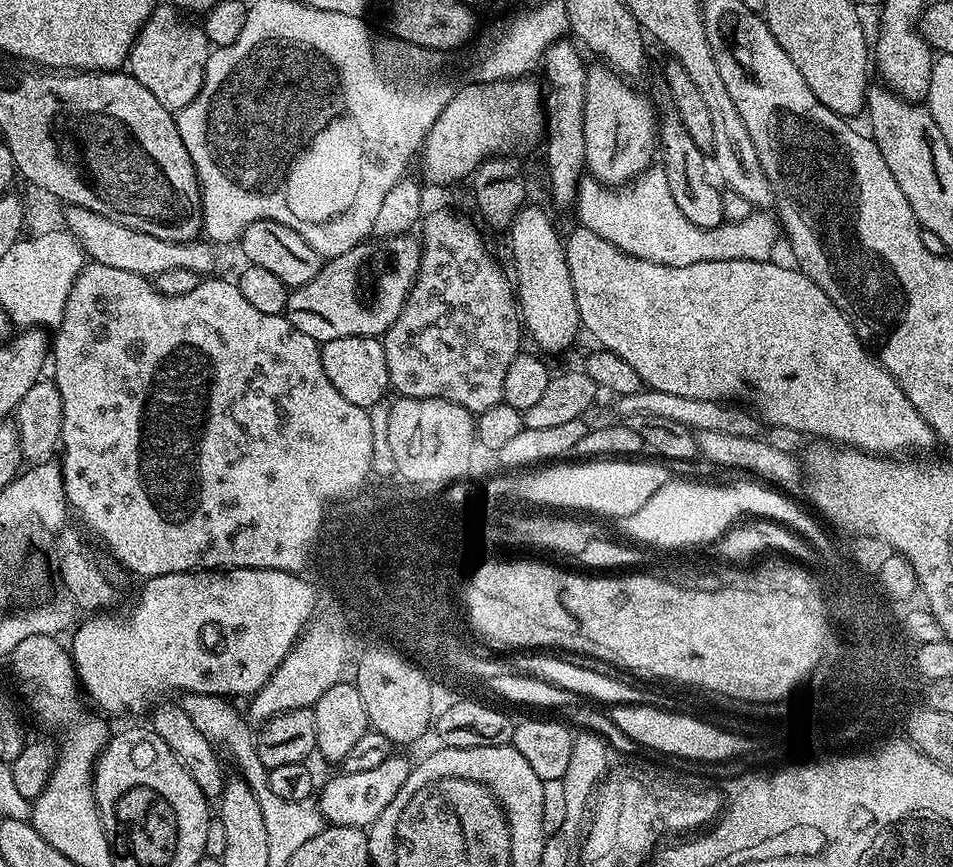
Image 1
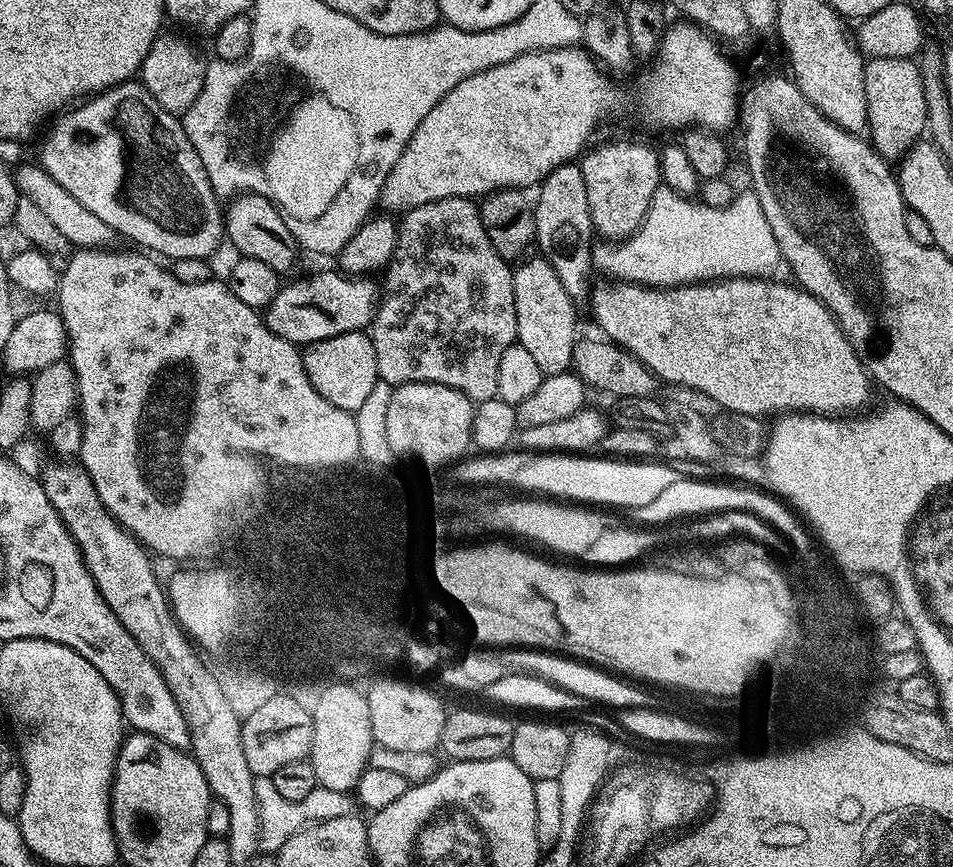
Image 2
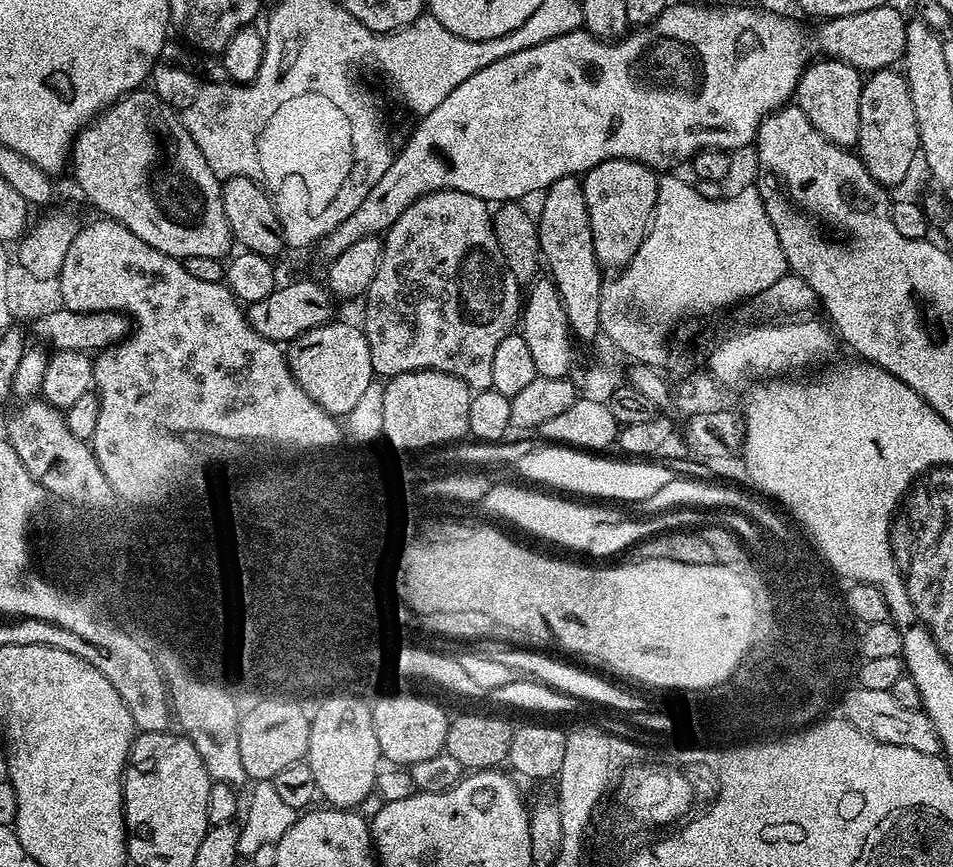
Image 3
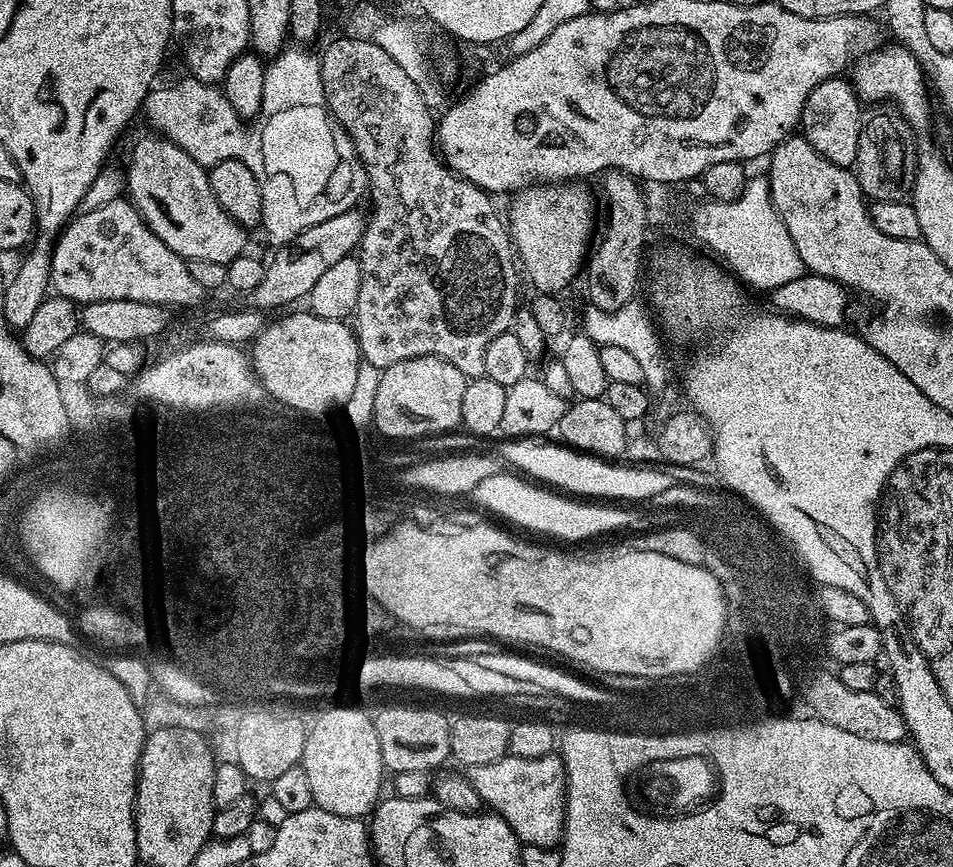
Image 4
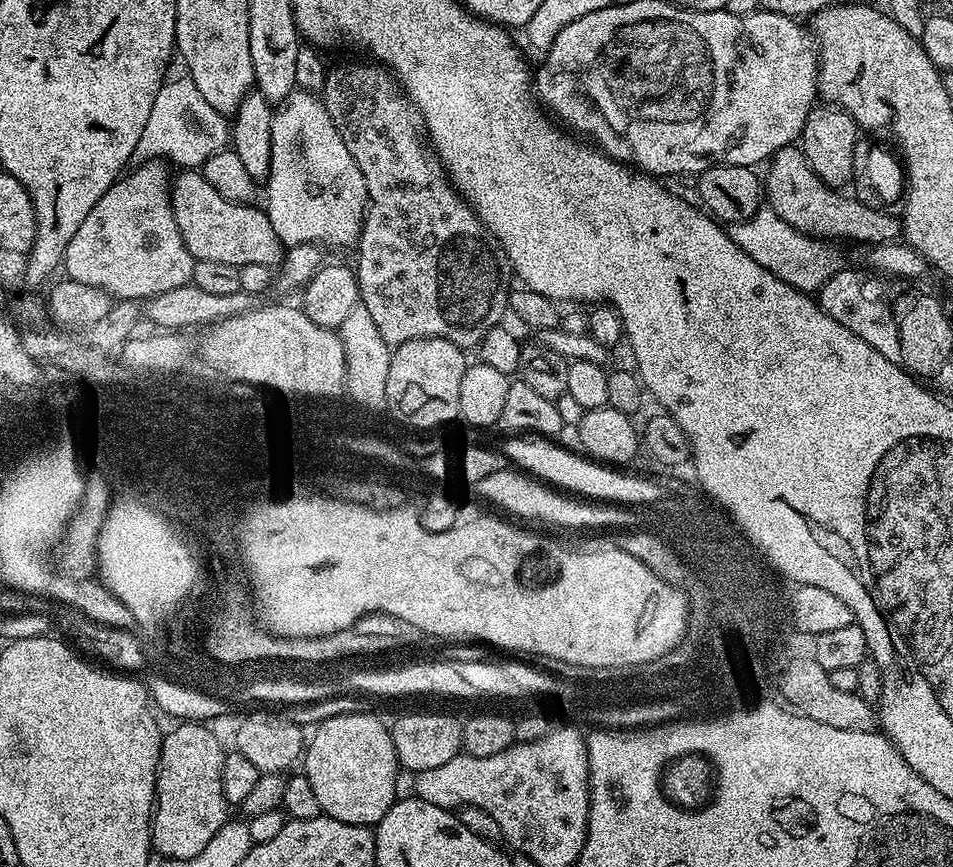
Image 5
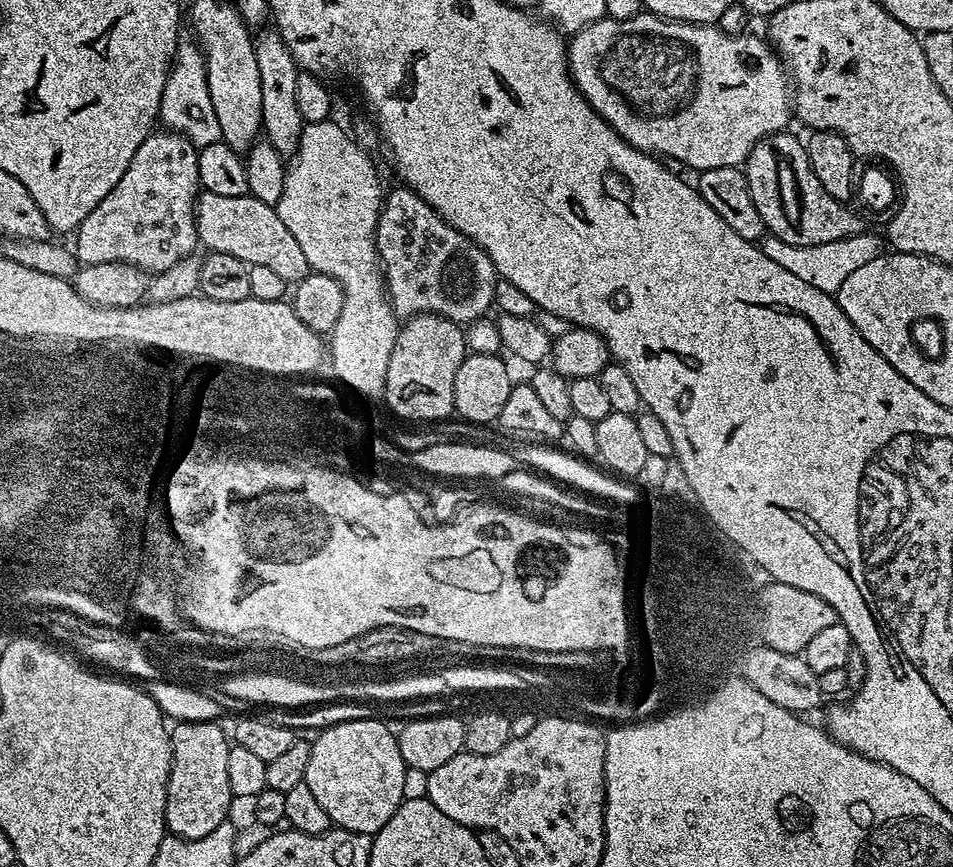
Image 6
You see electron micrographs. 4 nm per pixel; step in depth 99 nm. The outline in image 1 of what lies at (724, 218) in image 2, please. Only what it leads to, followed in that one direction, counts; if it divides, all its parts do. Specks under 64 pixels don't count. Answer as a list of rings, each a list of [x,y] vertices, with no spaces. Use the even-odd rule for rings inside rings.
[[[652,170],[646,178],[632,181],[618,188],[610,188],[599,180],[585,178],[580,181],[576,191],[575,211],[584,212],[582,226],[586,230],[594,230],[598,238],[604,238],[618,250],[630,254],[634,258],[642,258],[646,262],[658,262],[662,266],[694,266],[694,262],[722,262],[723,260],[753,260],[765,262],[768,256],[768,236],[778,232],[775,223],[764,224],[731,224],[725,222],[719,228],[699,228],[678,210],[674,198],[670,194],[670,186],[666,182],[663,170]]]

